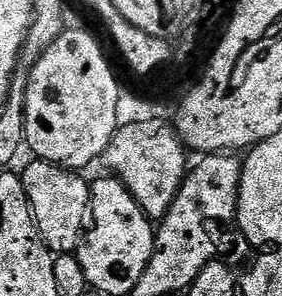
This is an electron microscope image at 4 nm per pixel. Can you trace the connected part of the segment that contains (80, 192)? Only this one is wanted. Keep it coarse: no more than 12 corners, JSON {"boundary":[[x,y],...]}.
{"boundary":[[54,163],[19,177],[39,236],[74,253],[87,226],[90,183]]}

